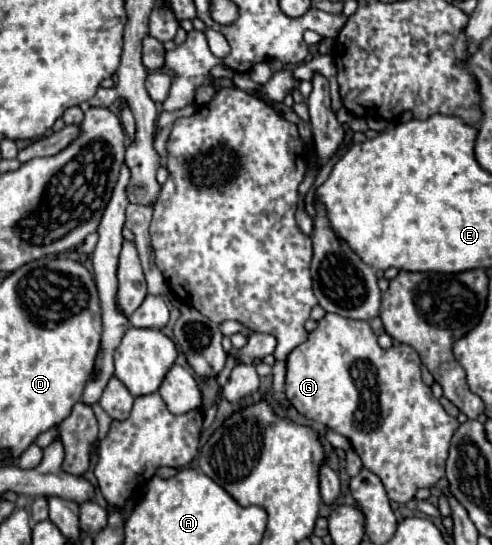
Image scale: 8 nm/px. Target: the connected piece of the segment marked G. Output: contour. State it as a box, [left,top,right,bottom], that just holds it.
[284,314,458,504]

